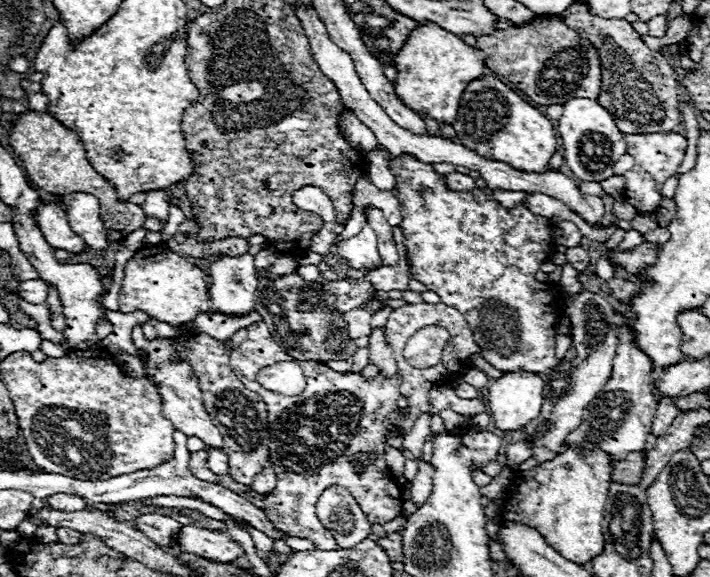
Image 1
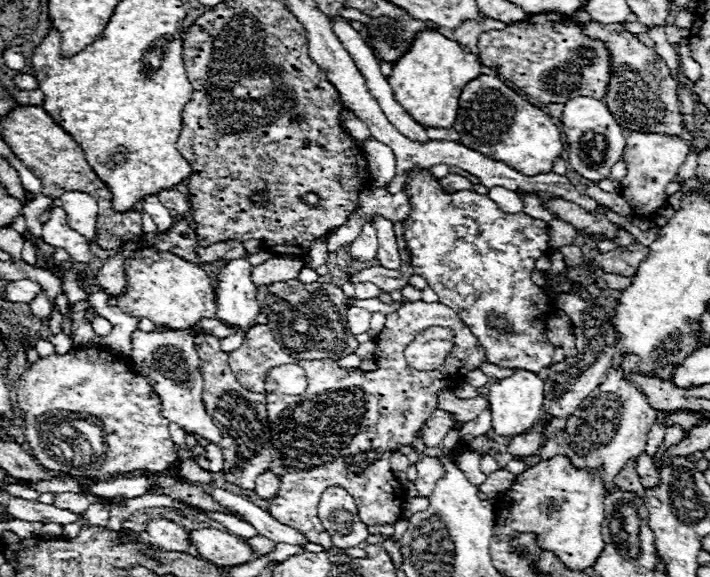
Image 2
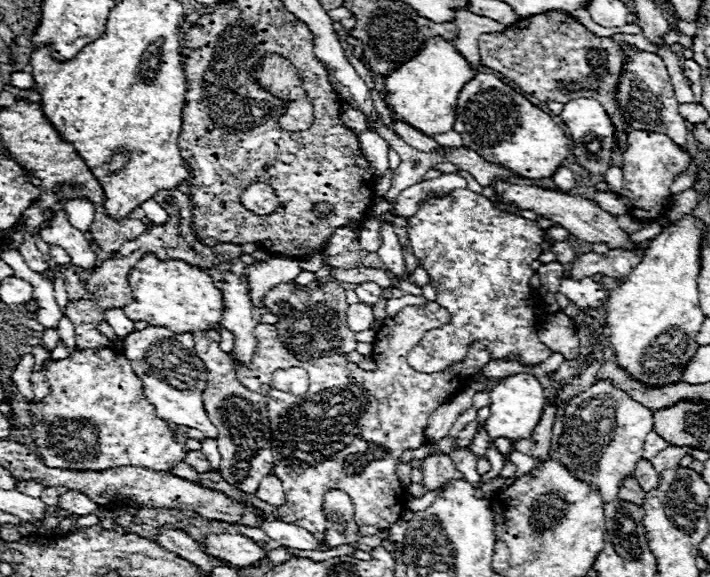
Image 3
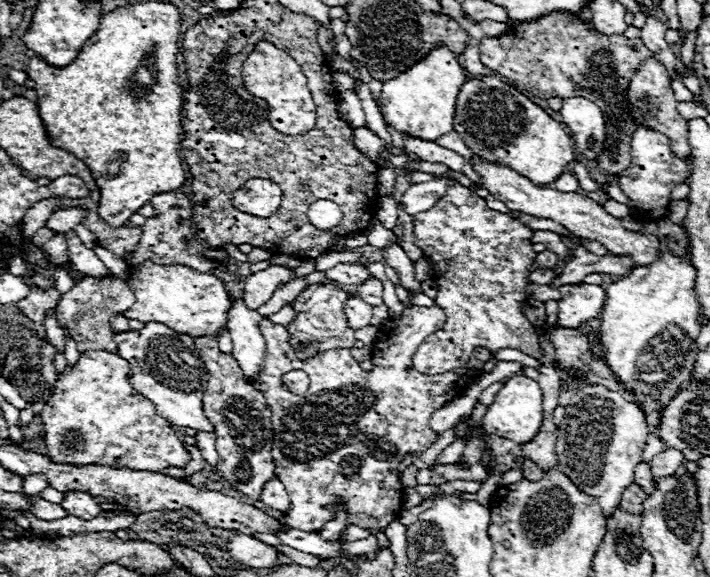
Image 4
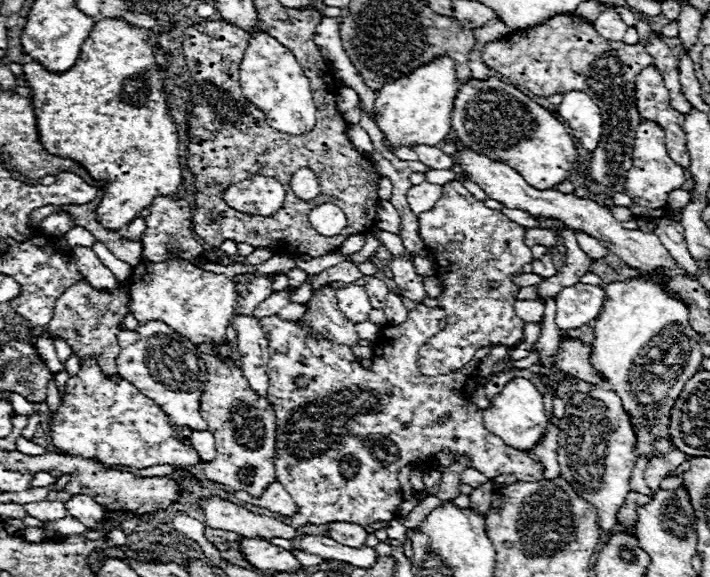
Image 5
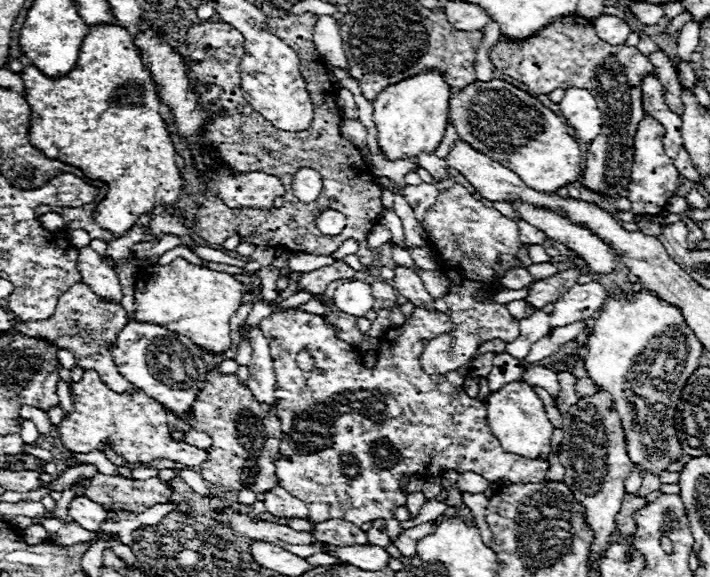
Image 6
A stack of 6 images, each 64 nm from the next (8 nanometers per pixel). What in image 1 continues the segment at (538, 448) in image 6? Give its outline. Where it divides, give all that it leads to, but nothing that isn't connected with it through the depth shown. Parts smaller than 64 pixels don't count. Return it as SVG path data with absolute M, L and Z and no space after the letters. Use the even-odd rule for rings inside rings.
M506 372L492 382L488 394L490 416L500 430L520 430L540 414L544 380L530 372Z

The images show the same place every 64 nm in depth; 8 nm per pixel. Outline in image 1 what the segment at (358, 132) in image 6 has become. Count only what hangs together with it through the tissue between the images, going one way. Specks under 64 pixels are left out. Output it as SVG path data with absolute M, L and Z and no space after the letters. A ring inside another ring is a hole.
M372 150L366 154L368 160L368 176L378 190L395 189L396 179L386 166L386 150Z

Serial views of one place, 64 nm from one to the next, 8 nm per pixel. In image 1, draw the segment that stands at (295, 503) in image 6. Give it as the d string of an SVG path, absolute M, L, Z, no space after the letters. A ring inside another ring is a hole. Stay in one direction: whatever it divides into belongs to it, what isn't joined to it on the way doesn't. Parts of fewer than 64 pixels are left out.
M266 466L258 476L256 480L252 482L252 490L258 492L258 494L268 494L272 492L276 486L276 474L274 474L274 468L272 466Z

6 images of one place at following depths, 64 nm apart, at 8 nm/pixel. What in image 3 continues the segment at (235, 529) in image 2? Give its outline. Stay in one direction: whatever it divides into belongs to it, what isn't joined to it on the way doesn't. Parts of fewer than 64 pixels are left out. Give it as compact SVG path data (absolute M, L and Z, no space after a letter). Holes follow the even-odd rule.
M233 525L233 526L237 527L238 531L242 535L251 538L254 541L268 542L271 540L271 538L268 535L266 535L262 530L260 530L260 528L252 528L242 525Z

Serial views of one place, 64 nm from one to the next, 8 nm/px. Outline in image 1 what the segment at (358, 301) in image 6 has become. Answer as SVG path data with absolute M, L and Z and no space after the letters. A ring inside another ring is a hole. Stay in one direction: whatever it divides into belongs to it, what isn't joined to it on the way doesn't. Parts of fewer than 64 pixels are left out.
M354 308L352 312L346 312L344 320L348 324L348 336L352 336L352 340L368 336L370 330L372 330L372 326L370 326L370 312L366 312L362 308Z

